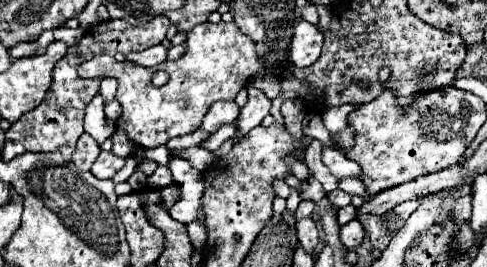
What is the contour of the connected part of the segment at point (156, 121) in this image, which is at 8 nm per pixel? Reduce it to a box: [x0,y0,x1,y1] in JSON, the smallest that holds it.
[77,23,261,149]

